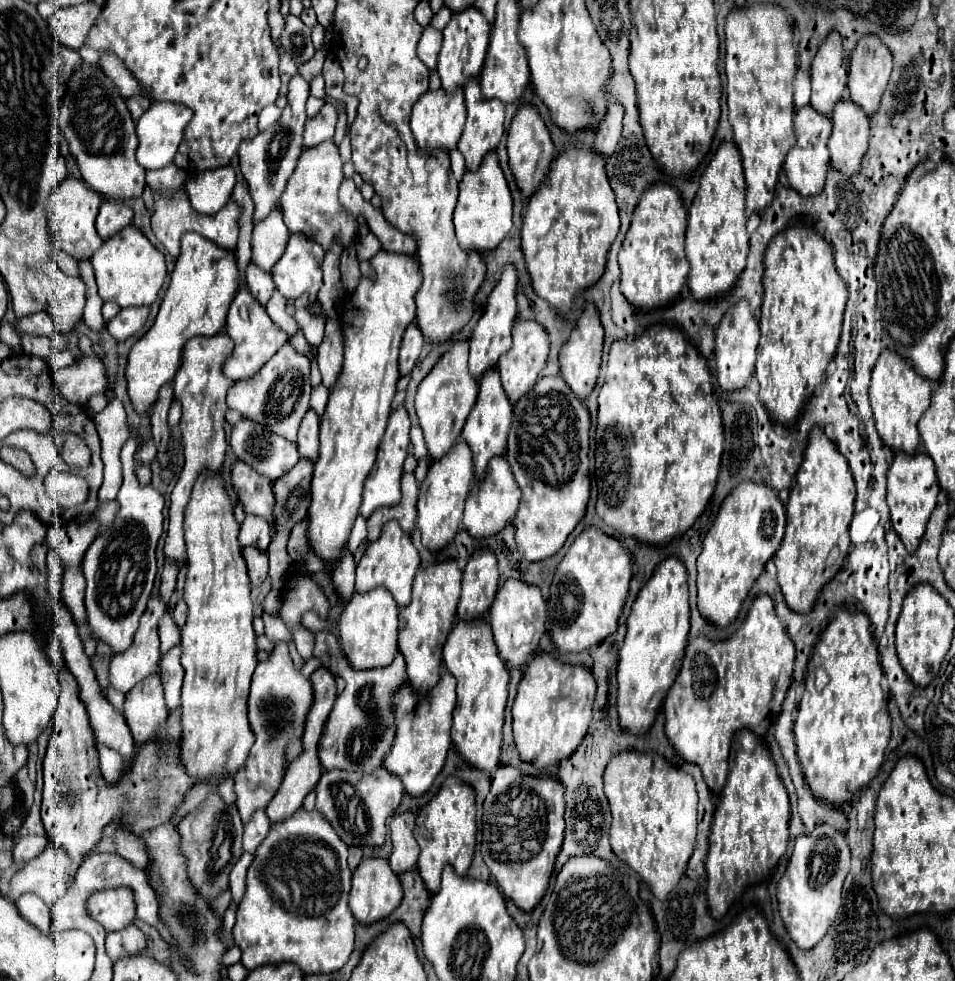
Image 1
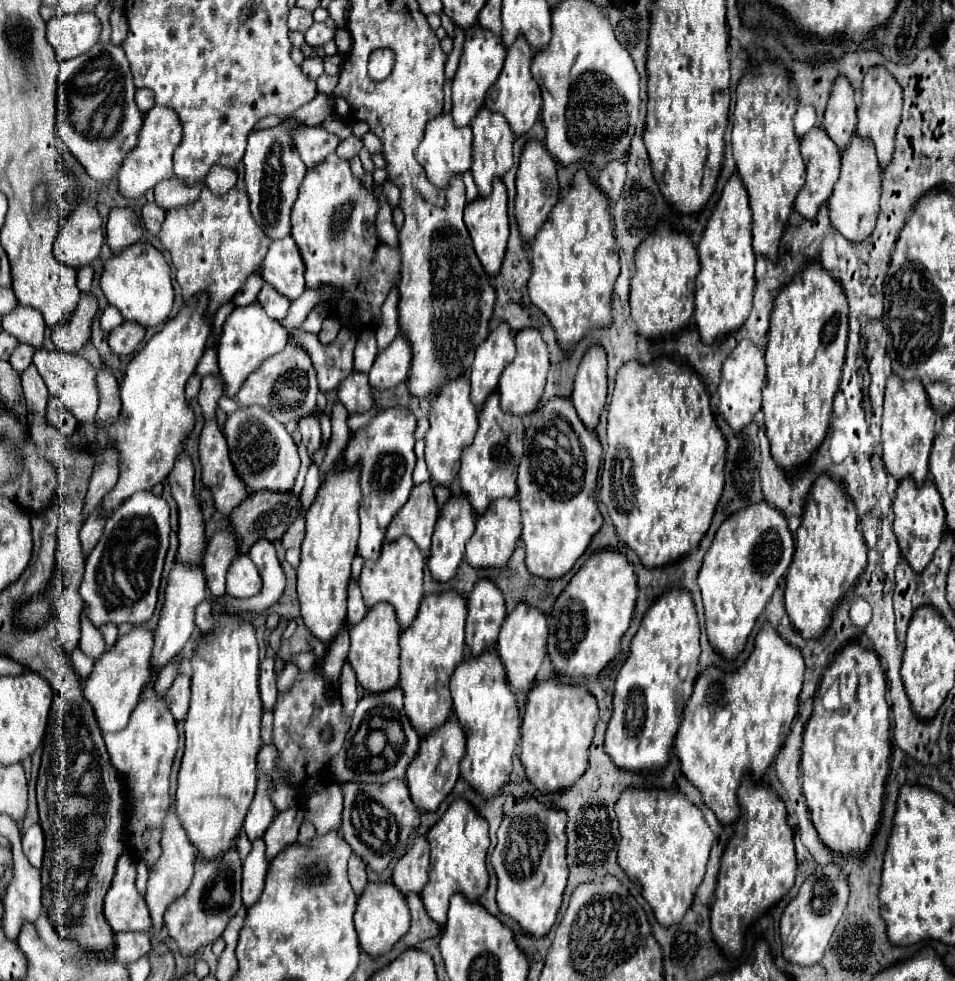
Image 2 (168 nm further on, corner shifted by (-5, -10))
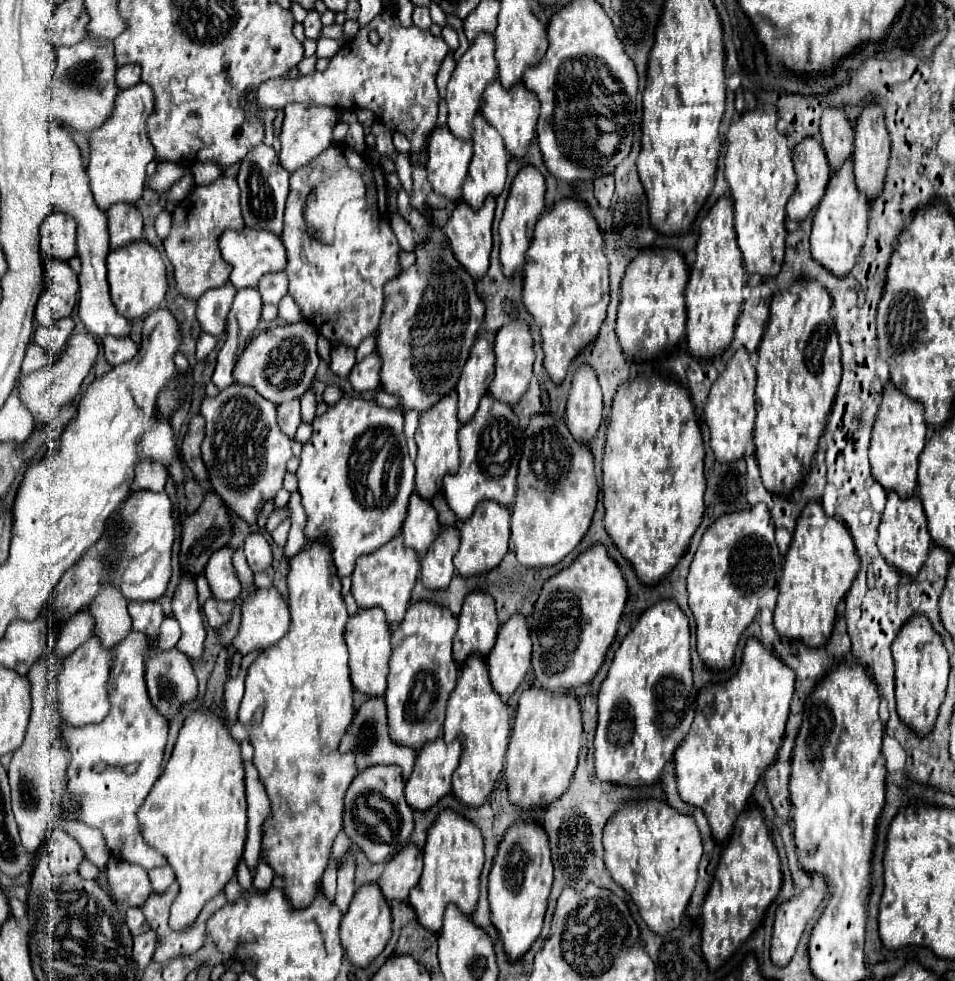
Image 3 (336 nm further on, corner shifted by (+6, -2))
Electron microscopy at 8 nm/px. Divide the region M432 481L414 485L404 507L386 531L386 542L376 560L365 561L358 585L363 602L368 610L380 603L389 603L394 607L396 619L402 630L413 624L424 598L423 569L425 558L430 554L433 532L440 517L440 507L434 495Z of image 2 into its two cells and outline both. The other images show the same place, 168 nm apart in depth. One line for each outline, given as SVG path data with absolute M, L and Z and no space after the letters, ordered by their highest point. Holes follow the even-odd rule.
M432 481L414 485L404 507L386 531L386 541L407 536L416 543L422 554L430 554L433 532L440 517L440 507L434 495Z
M407 536L384 542L378 559L363 563L360 580L358 580L363 602L367 609L370 610L380 603L389 603L394 607L396 619L402 630L413 624L424 598L423 569L426 567L426 556Z

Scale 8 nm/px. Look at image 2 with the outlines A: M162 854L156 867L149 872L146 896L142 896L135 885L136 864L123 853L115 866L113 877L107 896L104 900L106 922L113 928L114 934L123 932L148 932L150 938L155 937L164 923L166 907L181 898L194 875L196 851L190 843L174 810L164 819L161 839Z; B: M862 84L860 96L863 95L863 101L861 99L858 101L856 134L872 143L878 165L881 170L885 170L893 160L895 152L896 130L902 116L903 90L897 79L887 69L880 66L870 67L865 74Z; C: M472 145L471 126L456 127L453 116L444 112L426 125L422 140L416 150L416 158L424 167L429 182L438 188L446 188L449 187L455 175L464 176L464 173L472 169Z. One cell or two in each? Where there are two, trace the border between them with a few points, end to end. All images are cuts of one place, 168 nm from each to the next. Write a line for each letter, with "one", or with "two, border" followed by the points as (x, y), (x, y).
A: two, border (145, 896), (145, 902), (151, 919), (148, 932)
B: one
C: one

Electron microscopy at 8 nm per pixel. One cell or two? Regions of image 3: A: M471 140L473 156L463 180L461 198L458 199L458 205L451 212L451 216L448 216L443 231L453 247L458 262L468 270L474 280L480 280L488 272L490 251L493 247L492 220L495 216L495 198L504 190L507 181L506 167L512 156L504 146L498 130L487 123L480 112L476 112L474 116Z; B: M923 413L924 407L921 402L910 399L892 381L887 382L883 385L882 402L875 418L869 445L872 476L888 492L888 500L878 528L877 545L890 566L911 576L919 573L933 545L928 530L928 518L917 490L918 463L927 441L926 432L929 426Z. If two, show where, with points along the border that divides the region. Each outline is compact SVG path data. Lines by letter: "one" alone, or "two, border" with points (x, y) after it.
A: two, border (494, 198), (490, 194), (478, 207), (460, 199)
B: two, border (886, 491), (893, 490), (903, 498), (917, 493)

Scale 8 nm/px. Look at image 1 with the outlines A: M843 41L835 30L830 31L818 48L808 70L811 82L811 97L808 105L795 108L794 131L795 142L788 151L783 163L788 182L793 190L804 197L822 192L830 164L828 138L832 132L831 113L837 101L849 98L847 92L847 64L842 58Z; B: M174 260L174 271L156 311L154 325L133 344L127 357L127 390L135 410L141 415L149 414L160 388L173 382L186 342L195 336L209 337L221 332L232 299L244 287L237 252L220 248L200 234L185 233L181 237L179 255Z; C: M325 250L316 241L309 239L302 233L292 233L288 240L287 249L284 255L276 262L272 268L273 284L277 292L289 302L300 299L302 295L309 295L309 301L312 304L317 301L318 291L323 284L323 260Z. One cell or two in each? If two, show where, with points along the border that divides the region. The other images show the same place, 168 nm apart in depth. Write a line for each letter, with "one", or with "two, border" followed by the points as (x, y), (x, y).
A: two, border (808, 104), (817, 111), (830, 116)
B: one
C: one

